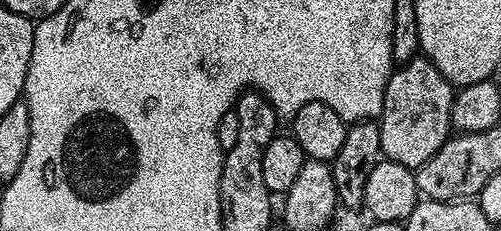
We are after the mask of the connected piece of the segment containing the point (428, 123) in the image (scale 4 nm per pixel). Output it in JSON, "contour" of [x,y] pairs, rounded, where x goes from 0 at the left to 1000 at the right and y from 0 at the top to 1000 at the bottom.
{"contour":[[[834,247],[798,277],[776,329],[756,502],[762,675],[806,723],[844,719],[900,593],[900,455],[908,381],[858,255]]]}

